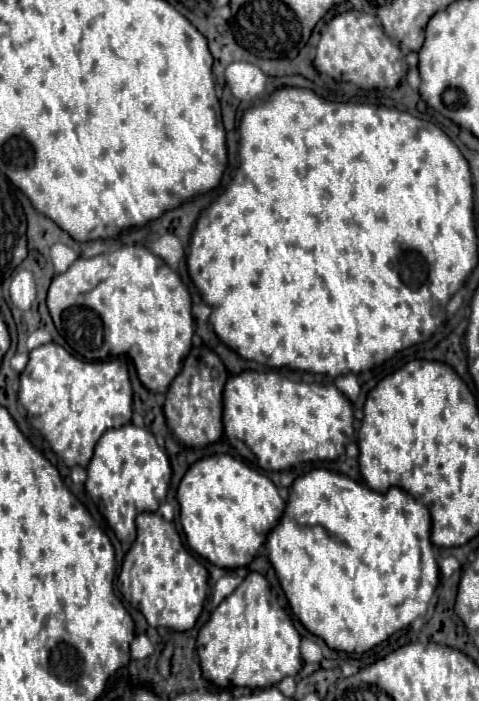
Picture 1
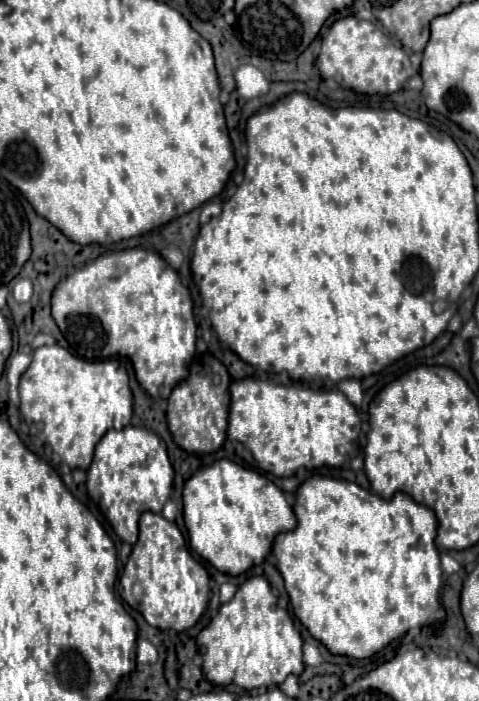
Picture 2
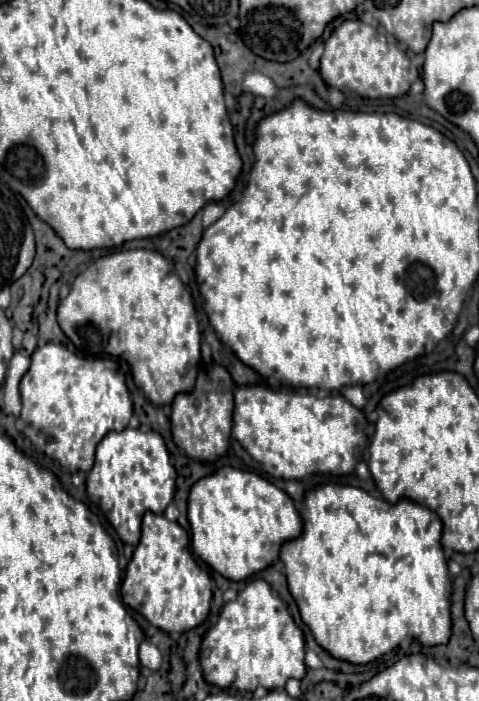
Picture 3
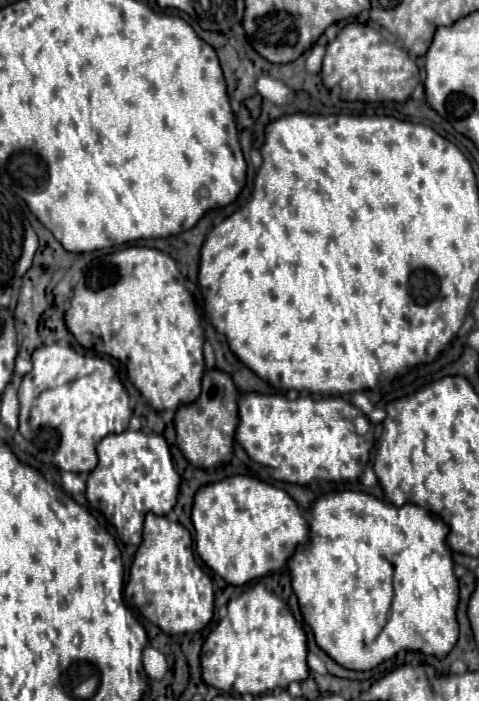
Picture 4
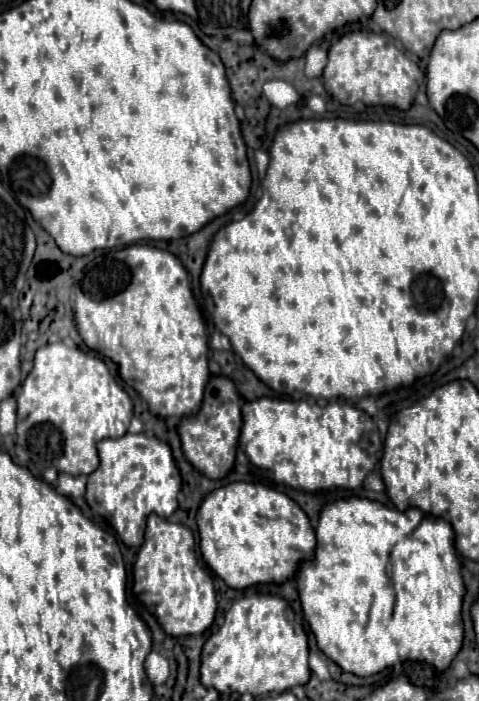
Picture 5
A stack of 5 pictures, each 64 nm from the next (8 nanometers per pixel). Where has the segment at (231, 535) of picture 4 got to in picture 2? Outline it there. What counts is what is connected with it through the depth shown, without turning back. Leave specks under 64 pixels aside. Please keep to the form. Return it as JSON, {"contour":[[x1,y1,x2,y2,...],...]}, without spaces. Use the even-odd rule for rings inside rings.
{"contour":[[228,458,216,460,210,466,202,466,194,476,190,476,182,490,182,502,190,548,204,560,208,560,214,568,232,576,238,576,248,568,260,564,272,550,272,536,276,536,276,532,286,532,288,528,292,528,292,506,286,502,282,490,276,488,266,476,242,468]]}

